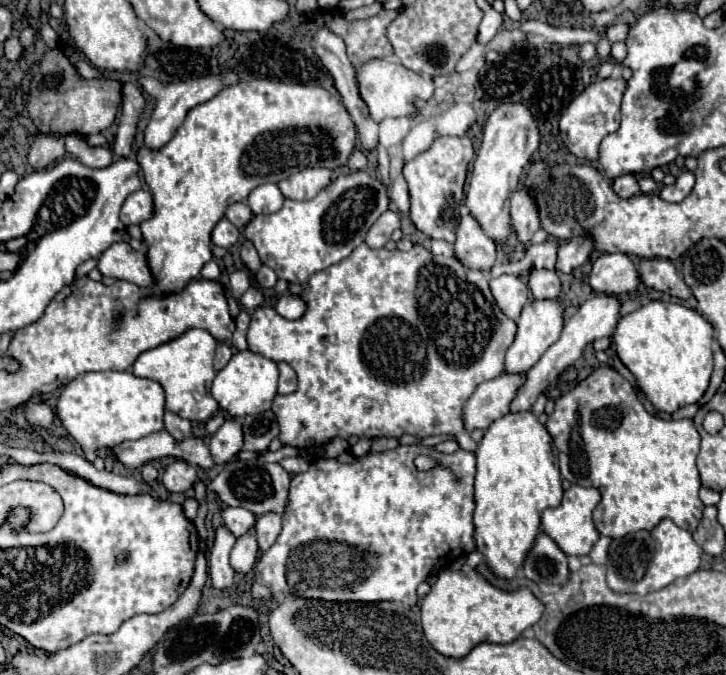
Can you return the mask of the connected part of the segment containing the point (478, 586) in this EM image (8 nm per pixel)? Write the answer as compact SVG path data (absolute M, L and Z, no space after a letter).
M441 571L437 583L421 601L421 627L433 649L451 659L463 659L479 643L511 643L543 615L543 603L529 591L505 593L489 585L477 571Z

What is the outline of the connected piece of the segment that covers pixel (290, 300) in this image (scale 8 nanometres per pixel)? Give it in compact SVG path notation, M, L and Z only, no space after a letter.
M281 295L275 303L275 311L285 319L297 319L305 313L307 303L299 295Z

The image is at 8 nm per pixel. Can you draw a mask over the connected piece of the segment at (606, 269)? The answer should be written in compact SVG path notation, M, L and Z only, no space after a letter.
M605 253L599 255L593 263L593 271L589 277L593 291L621 295L635 291L641 283L637 265L625 253Z

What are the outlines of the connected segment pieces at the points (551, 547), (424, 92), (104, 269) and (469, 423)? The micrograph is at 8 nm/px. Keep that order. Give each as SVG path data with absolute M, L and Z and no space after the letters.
M539 533L535 539L535 545L525 559L523 571L533 583L553 583L559 587L563 587L571 575L567 567L567 555L545 533Z
M371 59L357 67L357 89L361 93L361 99L369 107L369 115L373 117L373 121L381 123L387 117L415 117L417 113L415 103L419 99L421 101L431 99L435 87L431 79L421 77L403 65L391 63L387 59Z
M125 241L113 243L109 249L105 249L97 259L97 269L103 277L123 279L123 281L139 285L141 289L153 283L149 267L147 267L145 251L141 249L141 261L139 261L139 251L135 251Z
M505 373L491 381L481 383L463 405L465 429L485 431L493 421L509 413L509 403L515 397L521 383L523 383L521 375L505 375Z

